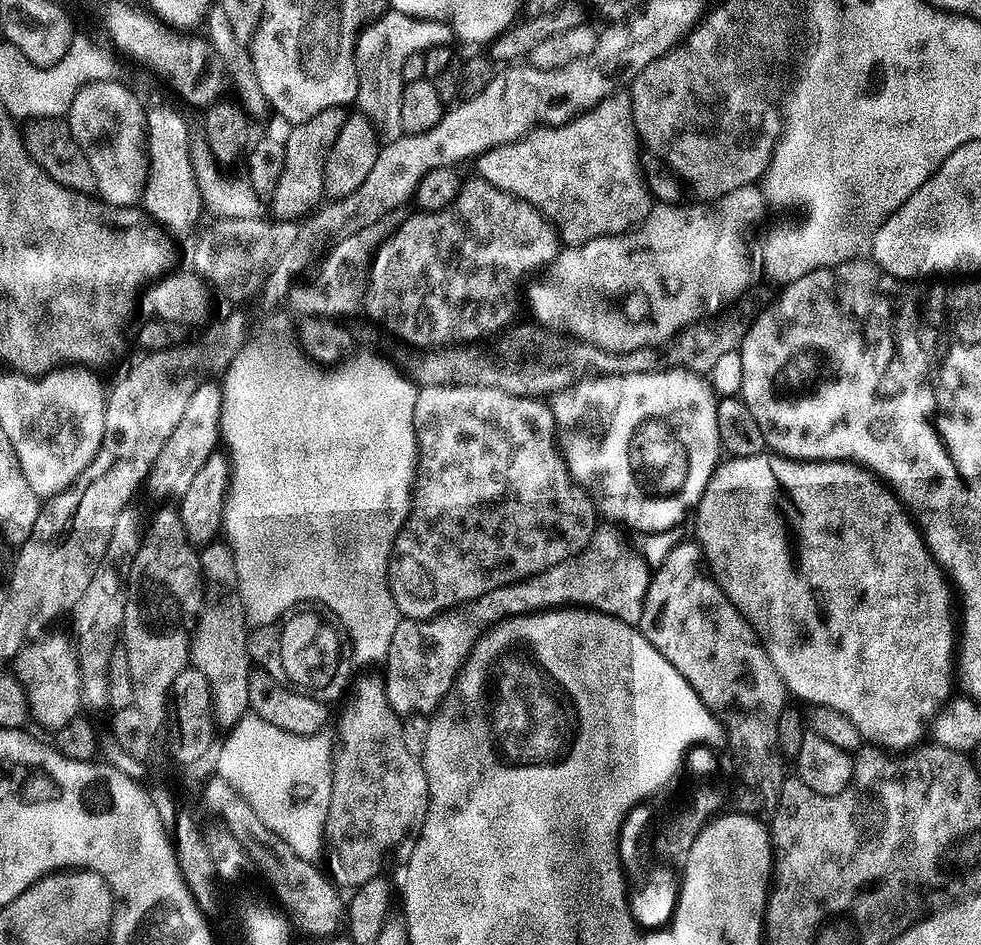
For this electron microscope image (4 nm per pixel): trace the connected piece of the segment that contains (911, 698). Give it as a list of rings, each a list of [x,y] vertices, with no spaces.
[[[765,450],[759,452],[756,456],[734,456],[721,459],[712,472],[710,482],[706,482],[706,490],[702,490],[702,498],[696,503],[694,509],[695,516],[696,533],[694,533],[694,539],[700,545],[700,551],[704,554],[704,563],[707,571],[710,573],[712,579],[716,581],[716,585],[724,591],[726,598],[730,598],[733,606],[748,619],[748,625],[756,631],[756,637],[760,640],[760,645],[766,650],[770,662],[774,662],[774,670],[778,670],[785,689],[791,695],[793,692],[798,699],[805,700],[808,706],[829,708],[830,710],[838,710],[838,714],[846,714],[846,718],[850,718],[850,722],[854,722],[854,726],[858,726],[858,734],[860,735],[861,741],[867,742],[869,745],[883,750],[915,749],[923,741],[920,739],[923,738],[924,731],[927,728],[929,731],[930,725],[939,716],[941,709],[944,708],[953,695],[954,653],[958,648],[958,624],[957,621],[956,624],[952,621],[952,598],[954,602],[953,585],[950,583],[944,569],[940,567],[940,563],[928,551],[924,536],[920,533],[920,529],[916,527],[916,521],[913,520],[912,513],[904,507],[904,503],[897,498],[896,493],[879,476],[876,476],[873,472],[869,472],[861,464],[853,464],[847,460],[790,460],[787,456],[777,456],[771,451]]]

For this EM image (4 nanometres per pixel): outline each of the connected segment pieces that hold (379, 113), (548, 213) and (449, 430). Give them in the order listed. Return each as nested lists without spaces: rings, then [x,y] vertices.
[[[391,10],[360,29],[360,35],[356,37],[356,104],[376,128],[381,141],[397,140],[405,135],[402,130],[402,90],[405,86],[402,66],[406,66],[406,58],[410,58],[410,54],[426,53],[432,48],[451,45],[453,40],[451,24],[414,18]]]
[[[617,90],[565,124],[534,128],[521,140],[486,150],[475,157],[475,171],[479,179],[490,182],[490,186],[517,196],[539,210],[565,245],[586,245],[596,239],[627,232],[648,216],[654,201],[644,182],[642,164],[636,161],[636,148],[638,137],[632,121],[632,97],[627,91]]]
[[[429,384],[416,393],[414,406],[414,430],[416,431],[416,483],[412,489],[412,509],[404,529],[392,547],[392,556],[388,559],[388,585],[401,617],[409,620],[430,620],[434,616],[469,604],[471,600],[498,590],[498,586],[513,584],[530,578],[558,562],[566,562],[590,542],[598,527],[598,509],[583,485],[576,483],[564,459],[561,445],[558,443],[558,425],[551,407],[543,399],[535,396],[515,396],[506,394],[506,390],[494,390],[490,386],[466,386],[465,384]]]

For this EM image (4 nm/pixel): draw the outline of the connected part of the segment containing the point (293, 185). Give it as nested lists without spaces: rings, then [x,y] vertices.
[[[344,108],[322,110],[322,114],[316,114],[314,118],[308,118],[291,129],[292,133],[284,140],[286,166],[282,166],[282,178],[278,178],[278,186],[274,186],[270,197],[271,219],[299,221],[321,203],[320,196],[325,195],[323,168],[348,115]]]

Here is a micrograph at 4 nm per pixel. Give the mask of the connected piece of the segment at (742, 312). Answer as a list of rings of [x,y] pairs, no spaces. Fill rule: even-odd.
[[[753,286],[735,301],[731,306],[723,309],[715,316],[709,316],[696,323],[688,325],[674,338],[676,344],[675,367],[684,368],[688,372],[699,372],[708,374],[711,368],[716,368],[728,355],[735,353],[740,343],[746,338],[750,326],[755,322],[756,317],[773,303],[774,293],[768,288]]]

